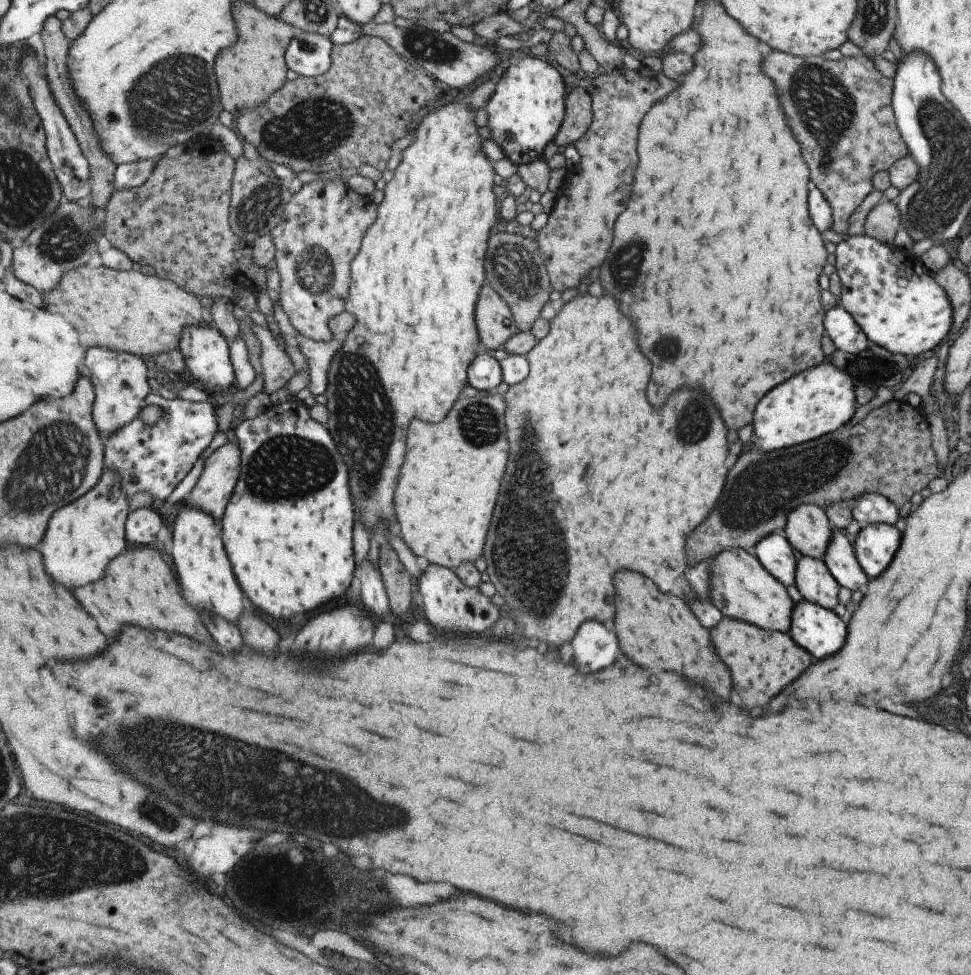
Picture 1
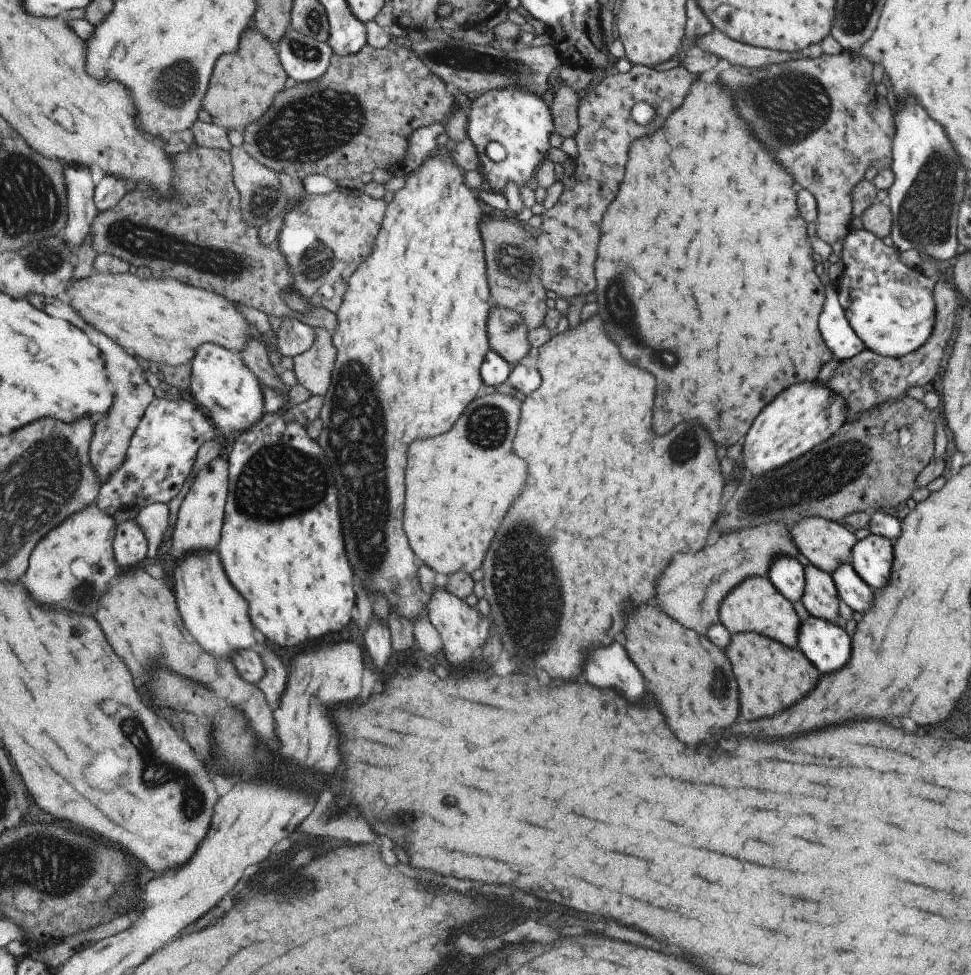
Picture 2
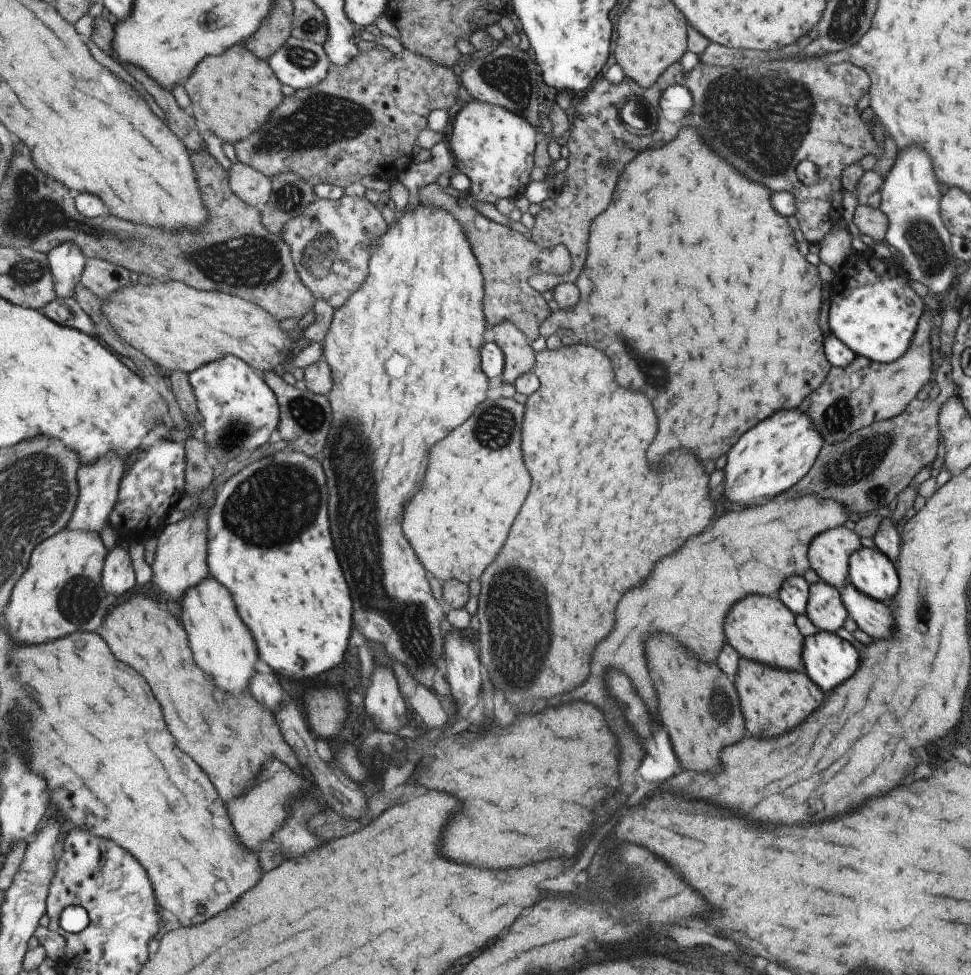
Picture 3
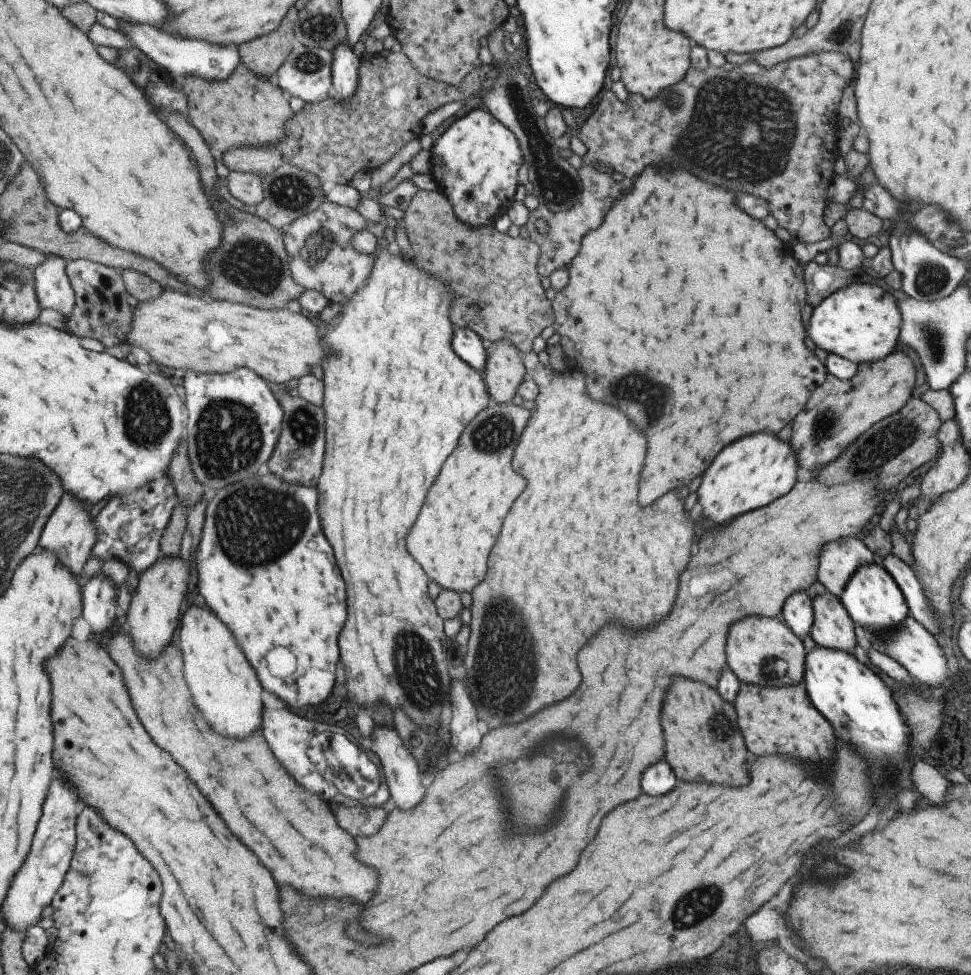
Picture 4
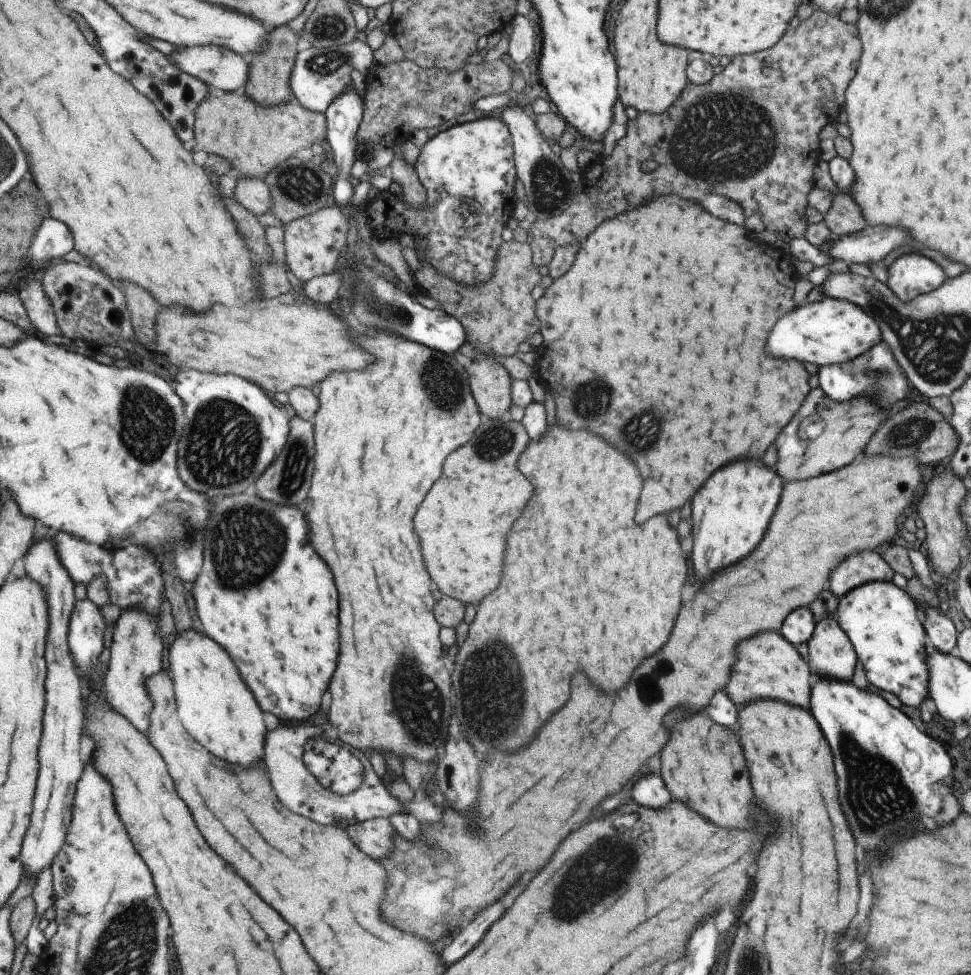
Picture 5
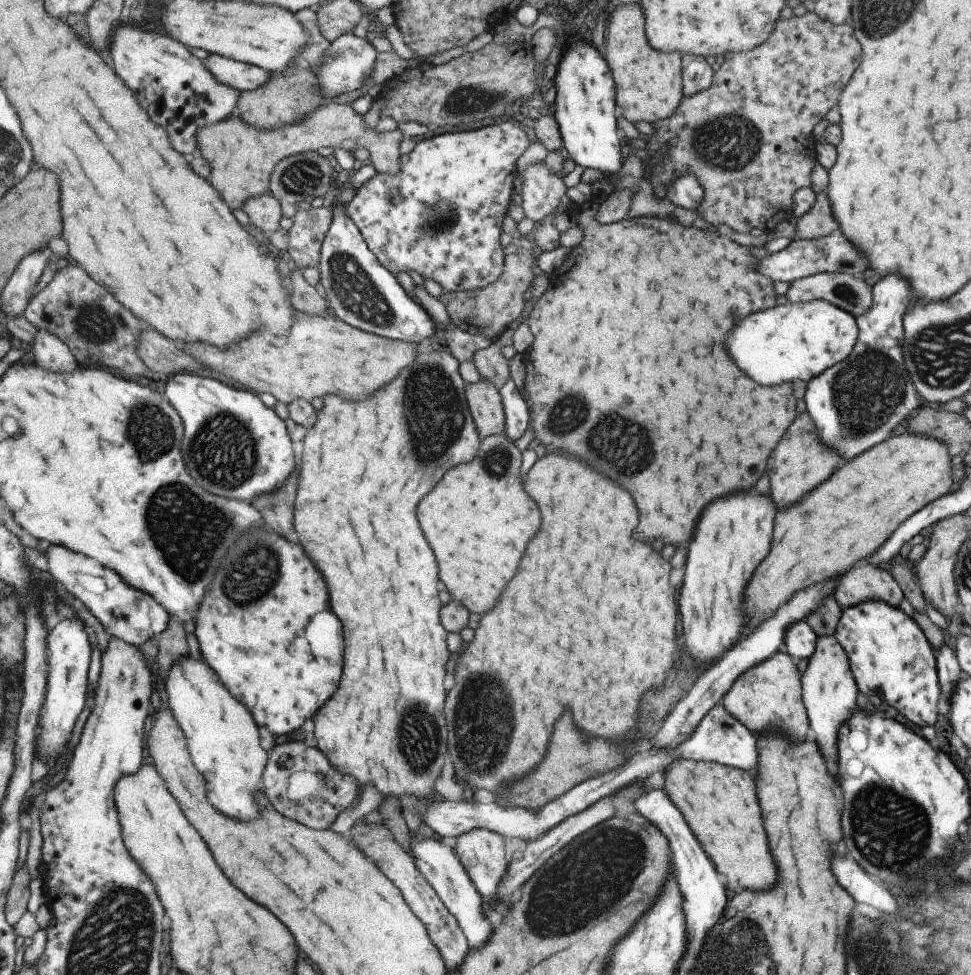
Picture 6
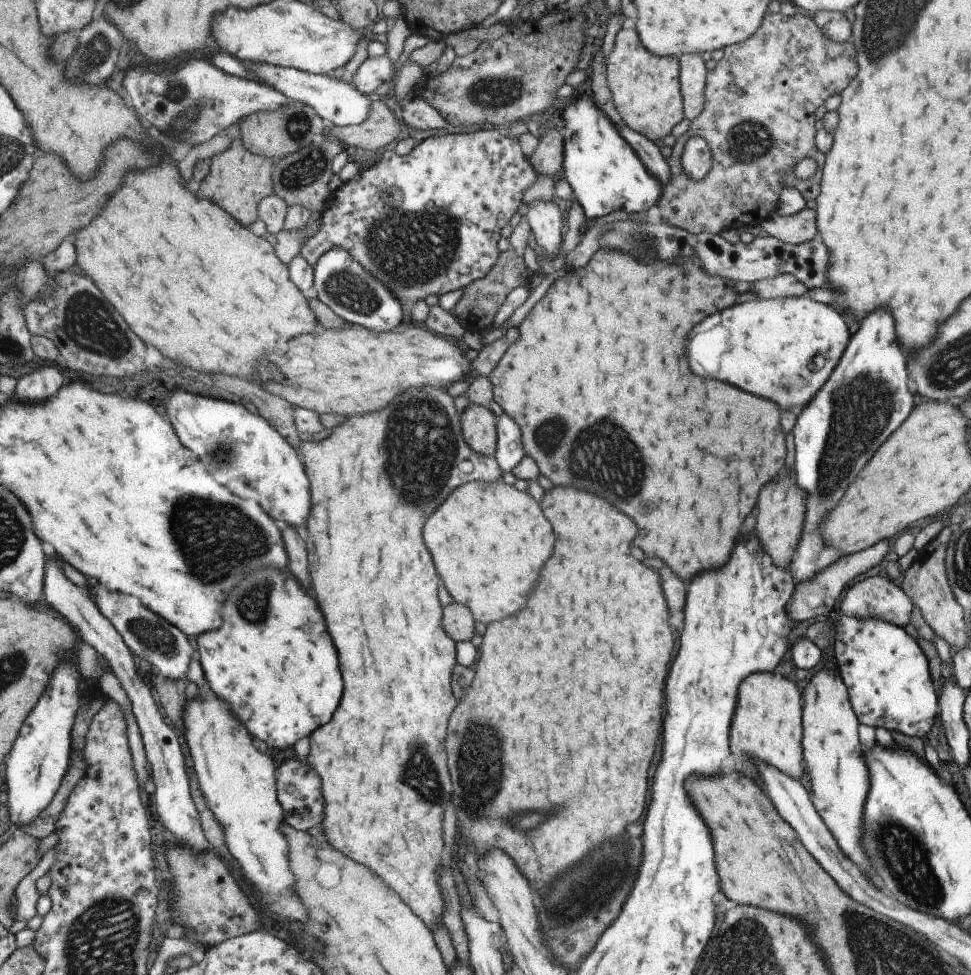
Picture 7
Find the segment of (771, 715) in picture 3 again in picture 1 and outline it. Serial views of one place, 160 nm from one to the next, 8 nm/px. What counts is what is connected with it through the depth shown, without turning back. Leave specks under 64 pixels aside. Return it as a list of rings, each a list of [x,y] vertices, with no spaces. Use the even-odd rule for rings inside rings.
[[[721,618],[709,630],[709,636],[719,660],[729,668],[733,690],[745,708],[765,704],[811,664],[810,654],[803,652],[803,647],[795,644],[787,633],[765,631],[747,622]]]

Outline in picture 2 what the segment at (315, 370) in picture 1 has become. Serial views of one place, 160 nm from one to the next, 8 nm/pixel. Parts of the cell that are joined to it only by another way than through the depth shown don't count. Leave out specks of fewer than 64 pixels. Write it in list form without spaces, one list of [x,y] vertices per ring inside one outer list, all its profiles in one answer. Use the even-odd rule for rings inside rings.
[[[282,318],[275,336],[275,350],[291,358],[307,350],[315,340],[313,330],[295,318]]]

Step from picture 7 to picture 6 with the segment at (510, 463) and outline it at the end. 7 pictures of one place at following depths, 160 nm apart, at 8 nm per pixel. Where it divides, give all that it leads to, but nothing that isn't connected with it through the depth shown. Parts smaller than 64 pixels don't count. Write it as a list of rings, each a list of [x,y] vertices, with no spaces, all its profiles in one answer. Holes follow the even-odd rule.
[[[511,378],[507,379],[501,388],[498,388],[498,393],[504,410],[503,433],[514,442],[525,430],[530,420],[530,414],[526,402],[519,391],[515,389]]]

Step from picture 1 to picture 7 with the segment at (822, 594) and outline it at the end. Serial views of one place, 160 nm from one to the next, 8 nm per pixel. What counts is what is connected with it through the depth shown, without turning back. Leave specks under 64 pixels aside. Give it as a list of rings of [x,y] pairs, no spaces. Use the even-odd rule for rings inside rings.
[[[832,653],[824,654],[820,667],[811,672],[806,679],[806,685],[801,692],[803,696],[803,764],[809,770],[809,784],[811,784],[811,800],[837,840],[839,848],[843,850],[849,860],[859,864],[865,872],[869,870],[867,858],[859,848],[859,832],[861,832],[861,808],[867,796],[867,770],[861,760],[861,746],[857,740],[857,725],[860,723],[849,706],[847,687],[843,684],[838,673],[838,667]]]

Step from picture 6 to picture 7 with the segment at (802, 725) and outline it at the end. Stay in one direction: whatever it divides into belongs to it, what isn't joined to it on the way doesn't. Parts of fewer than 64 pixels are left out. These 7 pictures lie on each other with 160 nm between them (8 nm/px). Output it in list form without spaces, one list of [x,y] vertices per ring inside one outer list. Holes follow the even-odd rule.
[[[775,670],[755,672],[739,684],[735,700],[737,706],[729,724],[729,750],[739,772],[757,780],[751,762],[743,760],[747,758],[745,752],[749,752],[787,776],[801,776],[801,696],[795,684]]]

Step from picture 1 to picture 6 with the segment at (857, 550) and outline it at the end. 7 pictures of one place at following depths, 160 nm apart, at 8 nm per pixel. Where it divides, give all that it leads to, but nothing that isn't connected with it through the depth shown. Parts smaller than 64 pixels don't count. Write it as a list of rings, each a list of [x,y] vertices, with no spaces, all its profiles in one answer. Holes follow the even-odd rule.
[[[864,600],[841,610],[833,636],[848,658],[857,691],[879,692],[901,716],[917,726],[929,726],[937,716],[939,683],[935,650],[913,619],[882,600]]]

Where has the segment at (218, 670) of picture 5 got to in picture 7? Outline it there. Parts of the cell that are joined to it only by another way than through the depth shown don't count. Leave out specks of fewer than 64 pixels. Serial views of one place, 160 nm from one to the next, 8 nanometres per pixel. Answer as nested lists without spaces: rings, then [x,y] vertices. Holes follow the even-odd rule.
[[[213,690],[201,696],[197,693],[194,699],[185,705],[183,716],[185,722],[185,734],[189,742],[189,752],[195,764],[195,770],[199,772],[199,784],[207,798],[209,808],[219,816],[219,822],[227,828],[227,846],[231,848],[231,854],[239,860],[239,868],[243,868],[243,876],[255,884],[255,894],[265,904],[267,912],[279,914],[281,920],[299,920],[303,922],[305,910],[301,902],[293,896],[293,876],[287,870],[287,844],[285,838],[279,834],[279,822],[281,822],[281,808],[275,800],[275,786],[273,786],[274,770],[271,760],[259,752],[253,746],[251,736],[247,734],[245,726],[239,722],[239,718],[233,714],[227,700],[219,698]]]

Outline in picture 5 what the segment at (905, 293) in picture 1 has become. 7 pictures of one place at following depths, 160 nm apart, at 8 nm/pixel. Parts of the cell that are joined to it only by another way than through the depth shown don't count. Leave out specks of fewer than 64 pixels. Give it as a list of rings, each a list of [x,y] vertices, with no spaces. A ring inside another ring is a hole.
[[[826,297],[785,314],[769,332],[765,350],[771,356],[783,360],[795,358],[799,362],[811,362],[818,368],[823,365],[844,363],[870,349],[880,341],[882,334],[878,322],[859,305],[845,299]]]

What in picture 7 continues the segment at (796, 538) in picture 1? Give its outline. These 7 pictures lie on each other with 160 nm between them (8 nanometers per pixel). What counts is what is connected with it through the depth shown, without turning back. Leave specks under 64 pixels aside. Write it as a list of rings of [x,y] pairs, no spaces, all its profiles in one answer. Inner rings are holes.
[[[875,575],[850,586],[837,612],[850,617],[879,617],[904,628],[910,620],[912,605],[893,580]]]

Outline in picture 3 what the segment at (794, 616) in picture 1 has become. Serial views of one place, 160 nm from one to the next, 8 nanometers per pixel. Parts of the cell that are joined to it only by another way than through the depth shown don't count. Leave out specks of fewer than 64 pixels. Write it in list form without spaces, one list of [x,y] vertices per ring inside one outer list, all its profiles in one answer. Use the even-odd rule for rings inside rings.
[[[818,630],[802,640],[802,665],[809,680],[829,692],[859,666],[855,648],[835,633]]]

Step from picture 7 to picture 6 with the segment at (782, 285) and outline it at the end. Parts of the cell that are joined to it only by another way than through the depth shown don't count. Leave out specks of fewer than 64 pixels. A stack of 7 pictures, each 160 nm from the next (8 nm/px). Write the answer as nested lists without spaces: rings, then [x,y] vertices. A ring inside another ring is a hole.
[[[817,273],[791,282],[784,302],[824,300],[854,317],[865,315],[872,305],[871,287],[860,277],[843,273]]]

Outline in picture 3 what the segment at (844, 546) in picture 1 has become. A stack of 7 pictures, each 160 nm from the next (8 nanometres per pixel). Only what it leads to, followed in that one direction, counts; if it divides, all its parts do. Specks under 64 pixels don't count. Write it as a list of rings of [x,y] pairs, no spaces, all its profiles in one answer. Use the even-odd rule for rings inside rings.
[[[849,582],[842,587],[840,597],[846,613],[853,619],[853,622],[869,636],[875,636],[875,638],[889,636],[891,614],[887,612],[887,608],[881,602],[856,591],[856,588]]]

